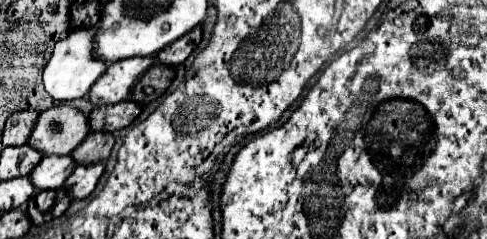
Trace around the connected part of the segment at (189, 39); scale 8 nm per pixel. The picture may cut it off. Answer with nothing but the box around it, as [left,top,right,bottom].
[157,26,203,66]

